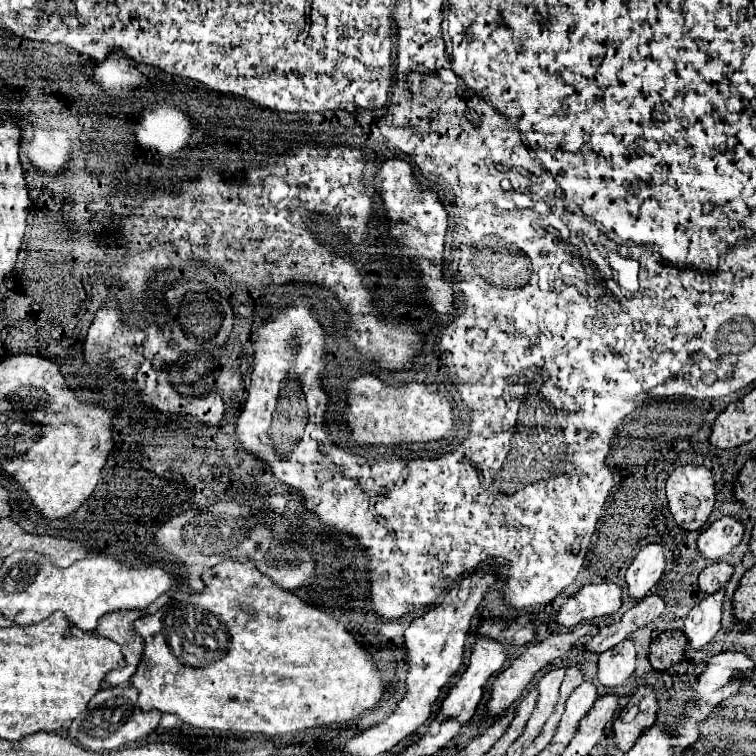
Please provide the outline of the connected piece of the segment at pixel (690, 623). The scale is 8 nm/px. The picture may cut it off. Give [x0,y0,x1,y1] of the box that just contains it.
[684,588,724,648]

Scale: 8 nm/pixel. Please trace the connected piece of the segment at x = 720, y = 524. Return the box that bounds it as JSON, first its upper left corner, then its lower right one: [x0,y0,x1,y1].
[698,516,744,560]

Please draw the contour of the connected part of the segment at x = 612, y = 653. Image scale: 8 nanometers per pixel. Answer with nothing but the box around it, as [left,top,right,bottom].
[598,638,636,688]

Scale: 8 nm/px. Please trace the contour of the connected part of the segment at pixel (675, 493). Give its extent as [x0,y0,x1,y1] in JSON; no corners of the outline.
[666,464,716,530]

